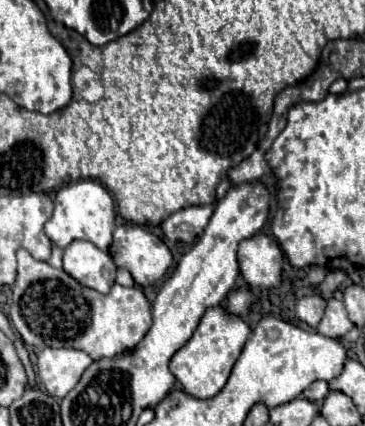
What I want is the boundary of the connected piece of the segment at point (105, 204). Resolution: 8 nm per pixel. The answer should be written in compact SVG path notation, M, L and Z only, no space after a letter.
M83 179L77 183L69 183L57 191L55 209L51 219L45 223L45 235L53 245L65 249L71 241L83 239L91 241L97 249L107 251L111 245L111 235L115 229L115 205L111 195L103 189L101 183L93 179Z

